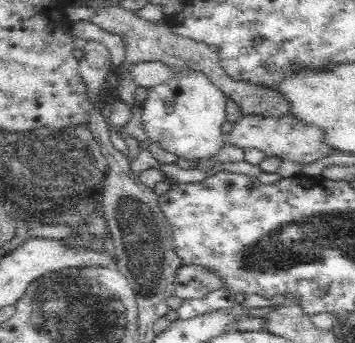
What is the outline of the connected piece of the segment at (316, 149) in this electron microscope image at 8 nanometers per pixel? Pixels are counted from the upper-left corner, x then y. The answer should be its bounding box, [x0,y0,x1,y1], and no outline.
[223,113,333,166]

